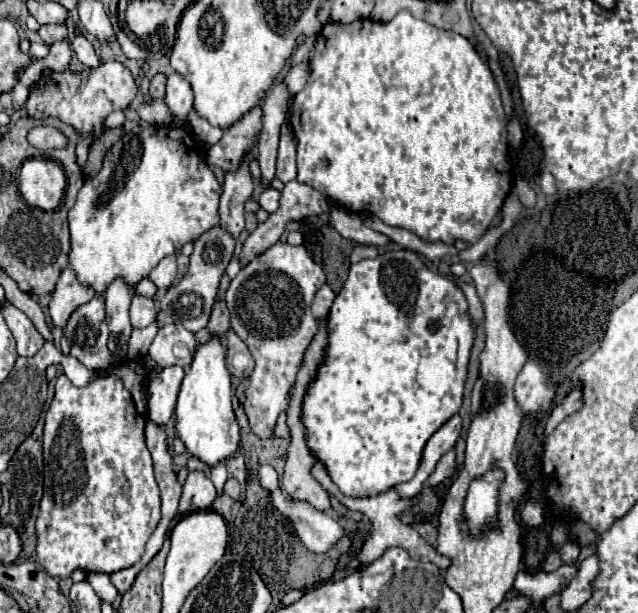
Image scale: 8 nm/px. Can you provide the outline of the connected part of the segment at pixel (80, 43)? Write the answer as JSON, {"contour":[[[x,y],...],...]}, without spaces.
{"contour":[[[76,35],[71,48],[75,52],[78,60],[87,68],[96,68],[100,64],[93,45],[82,35]]]}

